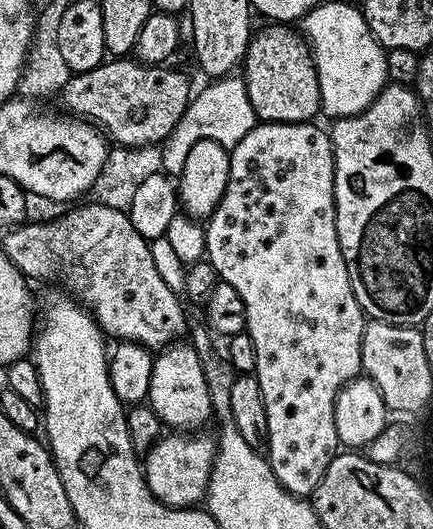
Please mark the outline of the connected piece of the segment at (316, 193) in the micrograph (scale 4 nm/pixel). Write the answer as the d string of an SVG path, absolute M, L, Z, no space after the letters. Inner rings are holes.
M258 122L254 128L247 130L243 138L231 149L229 154L229 177L227 190L223 190L223 198L219 206L208 217L204 225L205 250L207 258L215 266L218 277L224 283L235 286L239 298L243 298L245 307L245 331L248 332L251 342L255 342L255 373L259 382L259 390L263 390L263 402L267 410L267 459L271 470L278 482L293 496L302 498L312 497L313 491L319 486L327 466L333 457L338 455L339 441L337 427L335 426L335 402L342 388L351 380L362 375L361 347L367 317L361 311L359 302L351 290L351 282L347 274L345 259L339 246L337 237L337 215L333 201L333 142L328 131L316 128L316 123L304 124L278 124L276 122Z

